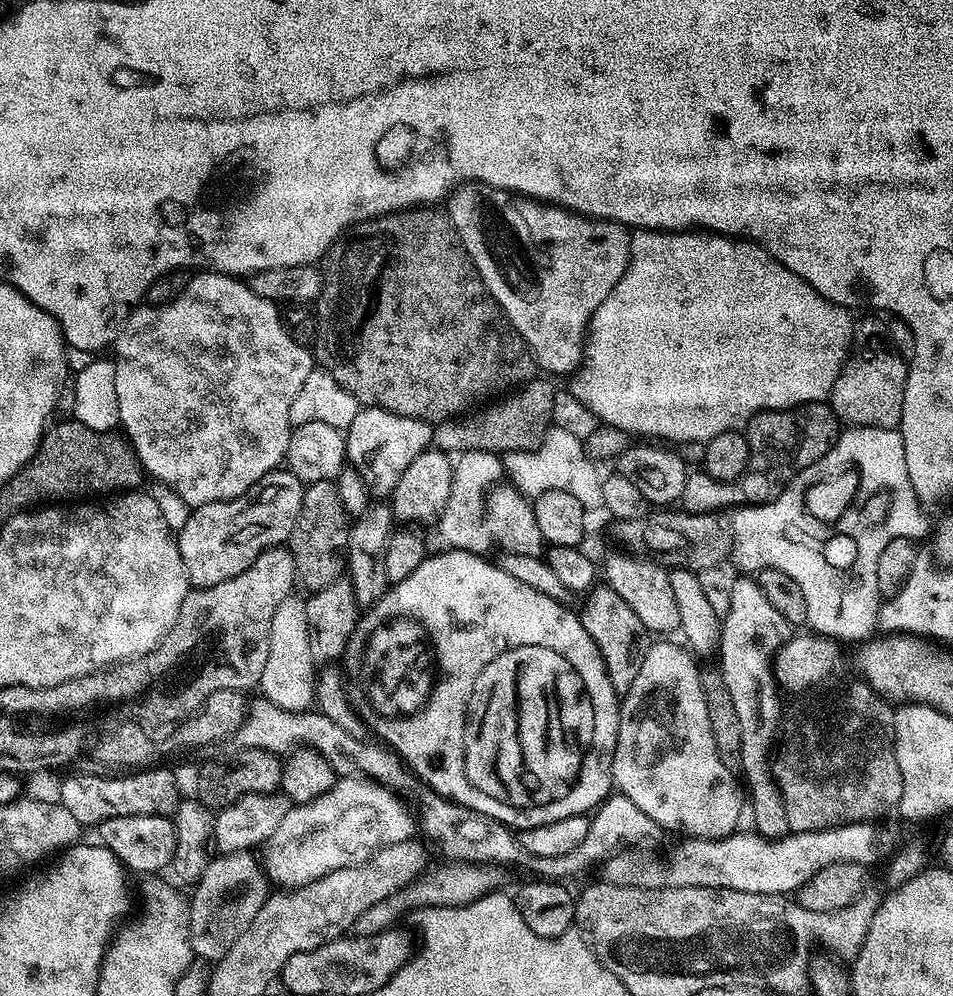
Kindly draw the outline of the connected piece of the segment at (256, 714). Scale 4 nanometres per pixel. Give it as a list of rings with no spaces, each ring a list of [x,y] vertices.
[[[253,699],[244,725],[236,731],[234,740],[235,743],[240,743],[238,745],[241,749],[257,748],[275,754],[291,754],[297,749],[312,748],[322,758],[326,758],[326,762],[330,762],[337,777],[359,774],[377,784],[383,784],[405,801],[413,800],[417,810],[424,812],[424,828],[428,831],[429,838],[440,847],[441,854],[445,856],[444,860],[448,862],[485,866],[513,864],[516,868],[525,868],[529,872],[527,875],[532,878],[568,882],[571,876],[580,876],[583,872],[598,867],[603,860],[611,861],[619,848],[624,848],[627,844],[640,844],[651,836],[661,835],[662,832],[653,820],[646,818],[646,814],[638,810],[638,806],[634,806],[634,802],[630,802],[630,798],[612,794],[591,813],[590,830],[586,839],[575,850],[570,850],[570,854],[558,854],[558,858],[538,858],[538,854],[530,854],[521,846],[513,829],[498,823],[494,818],[462,808],[436,795],[412,775],[395,752],[379,743],[367,744],[366,739],[347,733],[320,711],[291,712],[274,706],[269,700]]]

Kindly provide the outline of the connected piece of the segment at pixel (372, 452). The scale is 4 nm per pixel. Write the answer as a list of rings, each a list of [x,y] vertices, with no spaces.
[[[361,407],[346,430],[347,463],[362,474],[362,482],[366,482],[373,497],[391,497],[398,478],[406,474],[406,466],[410,466],[418,454],[429,451],[432,429],[433,425],[427,420],[415,420],[381,407]]]

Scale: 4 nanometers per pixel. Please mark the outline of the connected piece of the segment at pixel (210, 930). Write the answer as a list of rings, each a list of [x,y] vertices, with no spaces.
[[[251,851],[223,853],[213,857],[203,874],[200,875],[193,887],[192,898],[188,900],[188,925],[190,926],[190,942],[192,953],[195,957],[215,964],[225,956],[238,940],[246,932],[258,912],[270,895],[270,884],[261,868],[259,859]]]

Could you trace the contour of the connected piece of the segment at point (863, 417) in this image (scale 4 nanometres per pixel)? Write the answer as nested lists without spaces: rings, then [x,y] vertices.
[[[868,314],[852,325],[852,346],[844,360],[842,370],[832,387],[830,407],[836,413],[836,419],[845,425],[861,430],[896,430],[902,422],[902,402],[908,385],[909,361],[905,360],[888,338],[888,324],[879,315]]]

